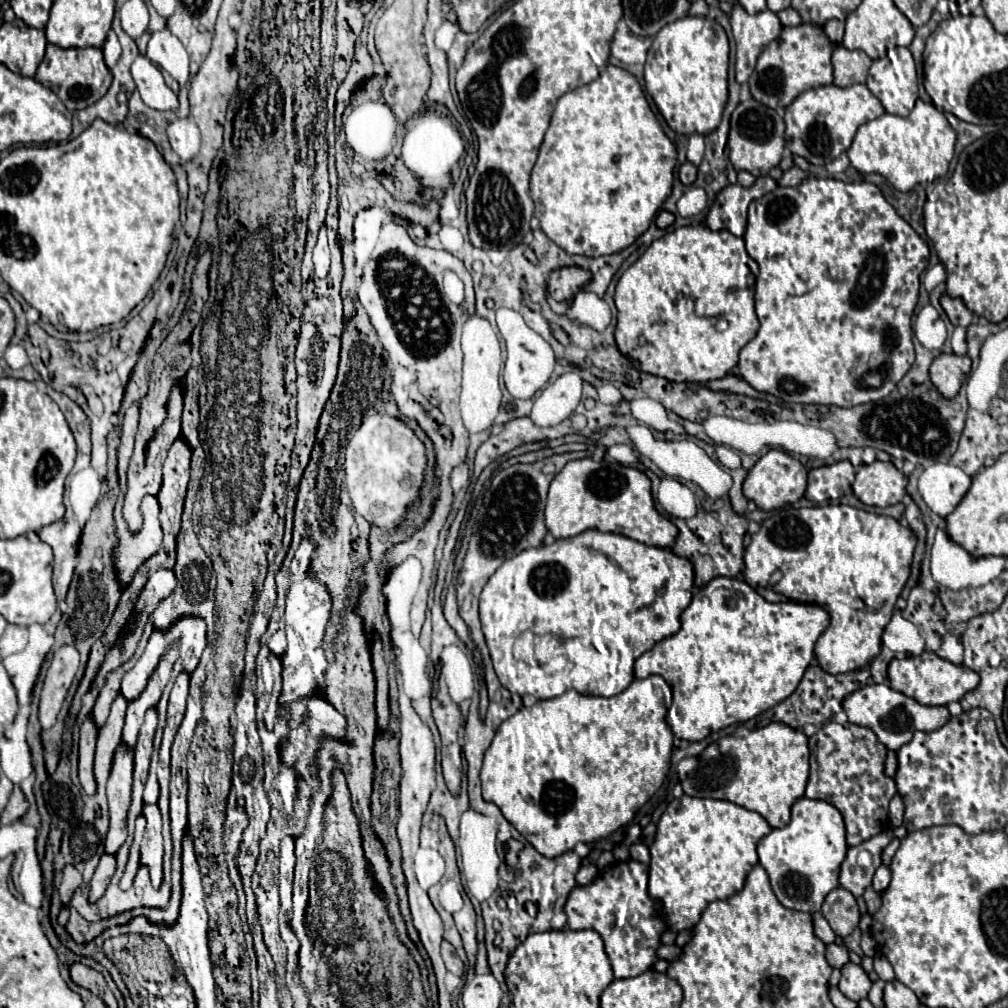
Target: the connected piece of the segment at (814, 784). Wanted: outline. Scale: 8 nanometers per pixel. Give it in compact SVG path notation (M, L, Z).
M828 722L828 732L814 746L814 768L806 786L806 798L836 806L846 824L848 846L858 846L888 828L888 802L896 794L896 782L884 774L886 746L870 728L850 722Z

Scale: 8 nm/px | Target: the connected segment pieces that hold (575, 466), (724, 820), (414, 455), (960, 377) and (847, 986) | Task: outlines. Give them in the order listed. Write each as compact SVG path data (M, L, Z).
M592 458L572 460L554 476L548 490L546 528L554 538L570 538L588 528L596 528L660 548L670 548L678 534L678 528L654 508L652 484L644 472L618 462L596 462Z
M688 796L672 800L658 822L656 838L650 846L652 858L650 858L650 878L648 878L648 894L652 900L660 904L658 916L666 922L666 926L674 932L692 930L700 920L702 910L710 902L730 898L732 894L742 890L748 870L752 870L758 864L756 844L770 830L772 828L758 812L750 812L726 800L710 800L710 798L702 800Z
M386 414L366 418L346 446L346 490L354 510L374 526L384 530L396 528L408 504L418 500L424 466L424 446L402 420Z
M940 354L930 366L930 380L944 398L954 398L970 372L972 360L968 356Z
M848 962L842 968L842 978L840 978L838 988L846 998L850 998L854 1002L860 1002L862 998L868 996L870 986L872 986L872 982L870 982L868 974L862 970L862 966L856 966L856 964Z

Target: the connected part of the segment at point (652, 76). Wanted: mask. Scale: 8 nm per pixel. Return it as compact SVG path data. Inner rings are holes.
M684 16L666 24L648 50L644 80L646 90L674 132L708 136L718 128L728 102L728 38L724 28L702 16Z

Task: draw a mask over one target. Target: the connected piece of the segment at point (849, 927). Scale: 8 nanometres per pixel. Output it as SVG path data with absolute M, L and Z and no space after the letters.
M836 888L826 896L822 914L826 916L836 936L840 938L846 938L860 922L860 910L858 910L856 898L844 888Z

